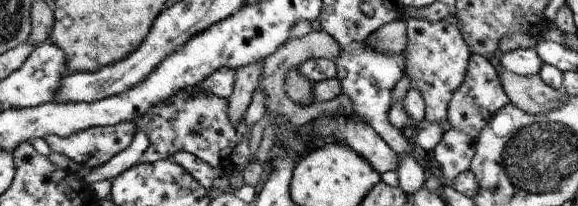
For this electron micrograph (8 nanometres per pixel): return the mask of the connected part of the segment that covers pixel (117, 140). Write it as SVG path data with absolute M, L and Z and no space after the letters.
M120 122L114 126L94 126L66 138L48 134L48 146L56 153L68 156L83 167L102 166L135 141L136 123Z

